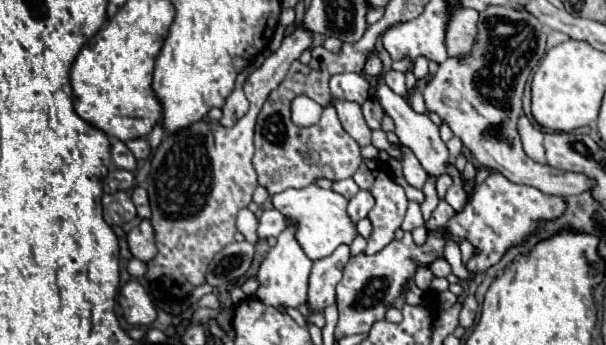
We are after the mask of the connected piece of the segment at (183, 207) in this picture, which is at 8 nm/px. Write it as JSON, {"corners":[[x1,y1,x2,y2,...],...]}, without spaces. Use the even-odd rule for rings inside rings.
{"corners":[[297,27,283,39,281,47,247,77,245,93,251,107,233,127,201,119,187,129,163,137,151,159,151,173,147,177,153,211,151,223,159,249,159,255,147,263,147,281,159,281,167,293,177,297,185,297,205,283,209,261,233,241,237,211,251,203,251,195,257,187,257,173,251,165,255,119,269,93,283,81,291,63,311,47,311,37,309,31]]}

